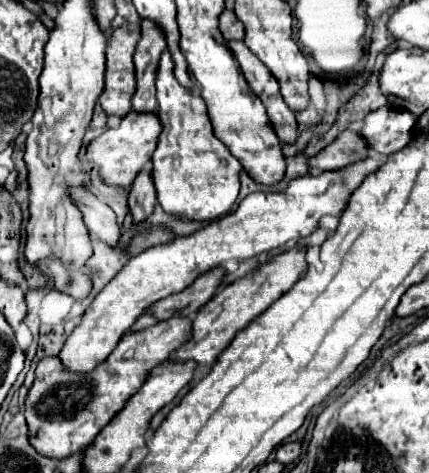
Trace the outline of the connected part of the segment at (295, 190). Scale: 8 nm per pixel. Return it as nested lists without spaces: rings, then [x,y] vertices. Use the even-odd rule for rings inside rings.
[[[366,158],[344,166],[338,170],[328,170],[318,176],[306,174],[298,180],[292,180],[282,192],[254,192],[246,196],[238,210],[228,212],[222,218],[208,222],[204,228],[196,230],[190,236],[180,236],[170,244],[154,246],[138,256],[134,256],[94,298],[86,310],[82,322],[68,336],[60,360],[72,372],[88,372],[114,350],[122,334],[136,322],[148,306],[154,302],[182,292],[190,286],[200,274],[220,266],[226,260],[246,260],[274,248],[310,236],[322,216],[340,216],[348,204],[350,194],[362,184],[362,180],[374,172],[374,160]]]

